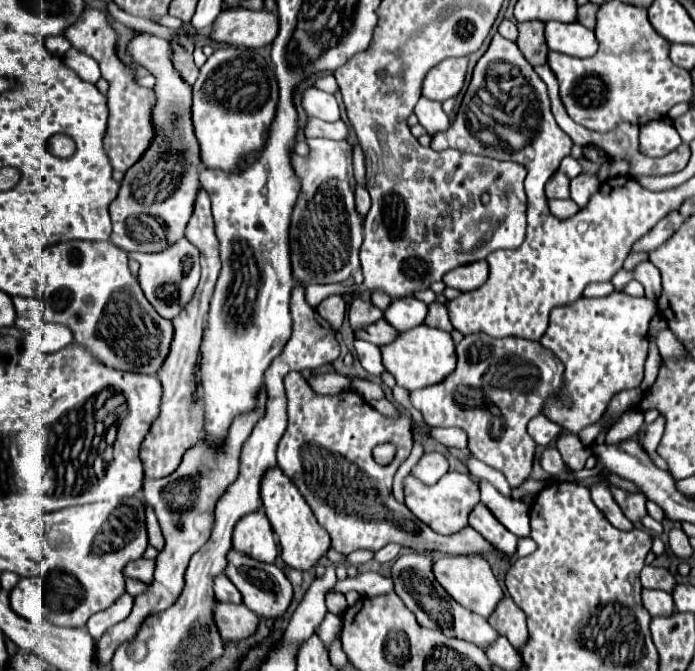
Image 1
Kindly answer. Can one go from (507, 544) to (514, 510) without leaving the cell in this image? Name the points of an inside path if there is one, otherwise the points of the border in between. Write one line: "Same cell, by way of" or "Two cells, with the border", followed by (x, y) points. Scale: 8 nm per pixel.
Two cells, with the border (480, 502), (489, 507), (491, 513), (518, 538)

